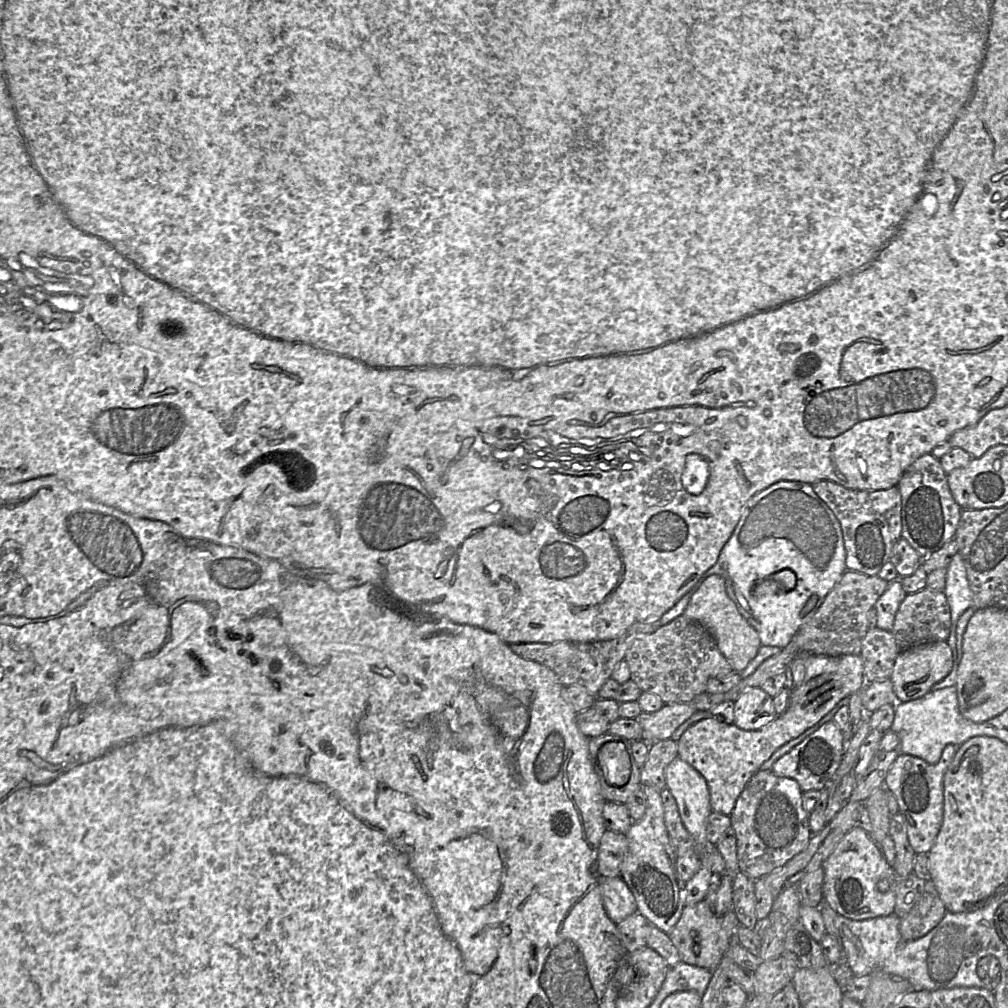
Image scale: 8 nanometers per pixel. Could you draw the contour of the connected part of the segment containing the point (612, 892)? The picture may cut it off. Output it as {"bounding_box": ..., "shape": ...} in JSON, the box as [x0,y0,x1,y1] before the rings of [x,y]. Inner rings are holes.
{"bounding_box":[600,877,637,925],"shape":[[[621,877],[602,878],[600,891],[606,914],[616,925],[637,912],[635,897]]]}

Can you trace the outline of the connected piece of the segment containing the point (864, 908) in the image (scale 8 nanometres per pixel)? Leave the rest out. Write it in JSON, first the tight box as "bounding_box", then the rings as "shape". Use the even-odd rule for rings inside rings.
{"bounding_box":[823,826,898,920],"shape":[[[859,826],[852,828],[823,864],[824,900],[840,915],[853,920],[888,916],[895,912],[898,876],[878,845]]]}

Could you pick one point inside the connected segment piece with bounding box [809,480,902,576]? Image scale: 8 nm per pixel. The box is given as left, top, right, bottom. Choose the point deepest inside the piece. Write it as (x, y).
(871, 523)

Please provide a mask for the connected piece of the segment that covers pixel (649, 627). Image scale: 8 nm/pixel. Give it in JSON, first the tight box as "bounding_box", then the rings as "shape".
{"bounding_box":[507,620,662,695],"shape":[[[660,620],[640,621],[632,624],[613,639],[596,642],[507,643],[513,653],[523,659],[542,664],[551,669],[563,686],[582,685],[597,695],[602,685],[611,677],[616,665],[622,661],[628,648],[640,635],[655,632],[662,626]]]}

